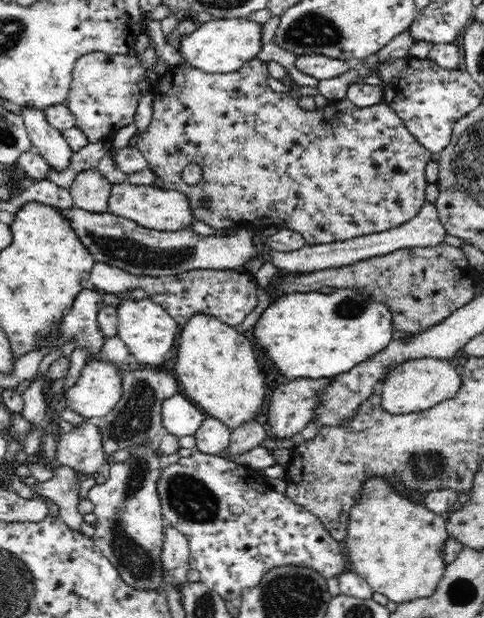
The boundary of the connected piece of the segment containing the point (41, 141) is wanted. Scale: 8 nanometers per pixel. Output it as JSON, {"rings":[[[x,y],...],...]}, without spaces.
{"rings":[[[23,108],[21,115],[32,141],[33,150],[41,155],[54,171],[67,169],[74,151],[69,147],[62,132],[49,125],[43,110]]]}

